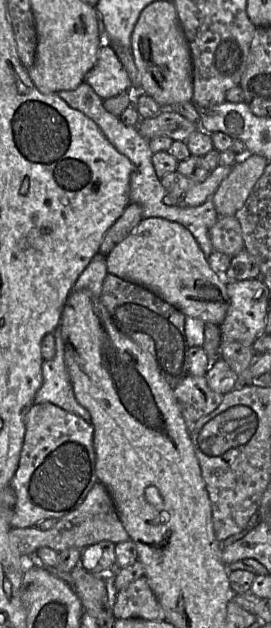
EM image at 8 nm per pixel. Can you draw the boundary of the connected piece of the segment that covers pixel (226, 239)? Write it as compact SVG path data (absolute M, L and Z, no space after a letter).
M218 216L216 223L210 229L213 248L231 258L245 248L242 228L239 220L233 216Z

